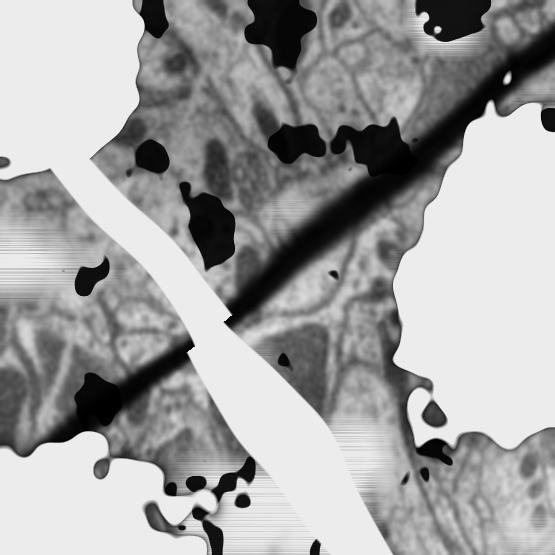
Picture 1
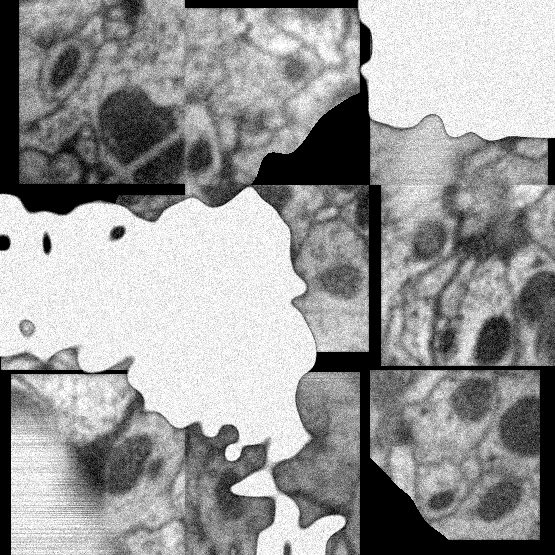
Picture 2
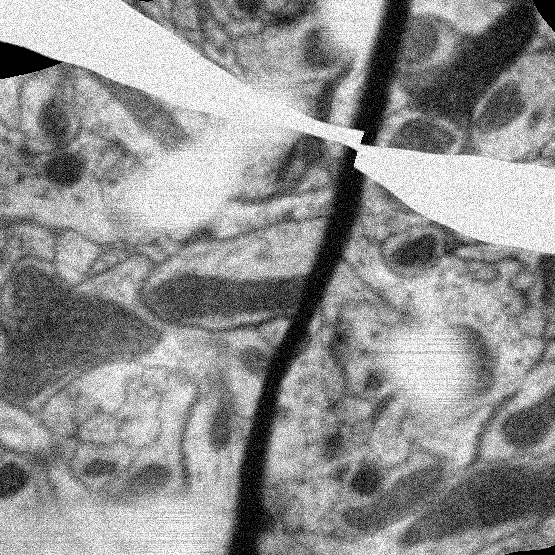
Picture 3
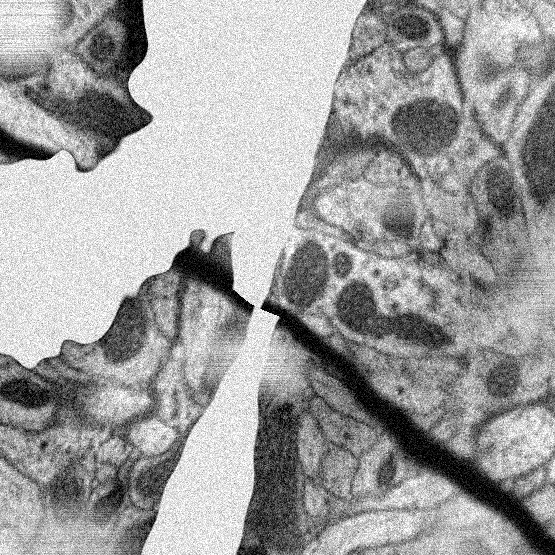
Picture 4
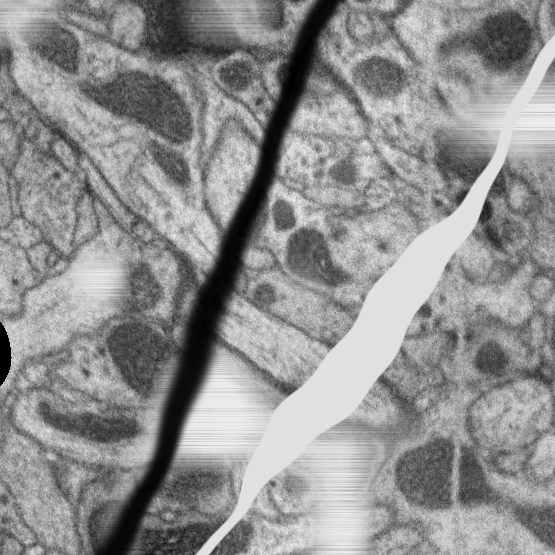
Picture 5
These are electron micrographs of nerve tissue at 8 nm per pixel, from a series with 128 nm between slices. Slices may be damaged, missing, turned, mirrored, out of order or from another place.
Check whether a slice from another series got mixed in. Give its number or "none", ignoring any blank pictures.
none

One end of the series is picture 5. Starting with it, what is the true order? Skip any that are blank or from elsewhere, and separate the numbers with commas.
5, 4, 3, 1, 2

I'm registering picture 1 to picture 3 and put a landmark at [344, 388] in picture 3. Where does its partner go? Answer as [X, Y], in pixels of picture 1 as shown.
[150, 316]

